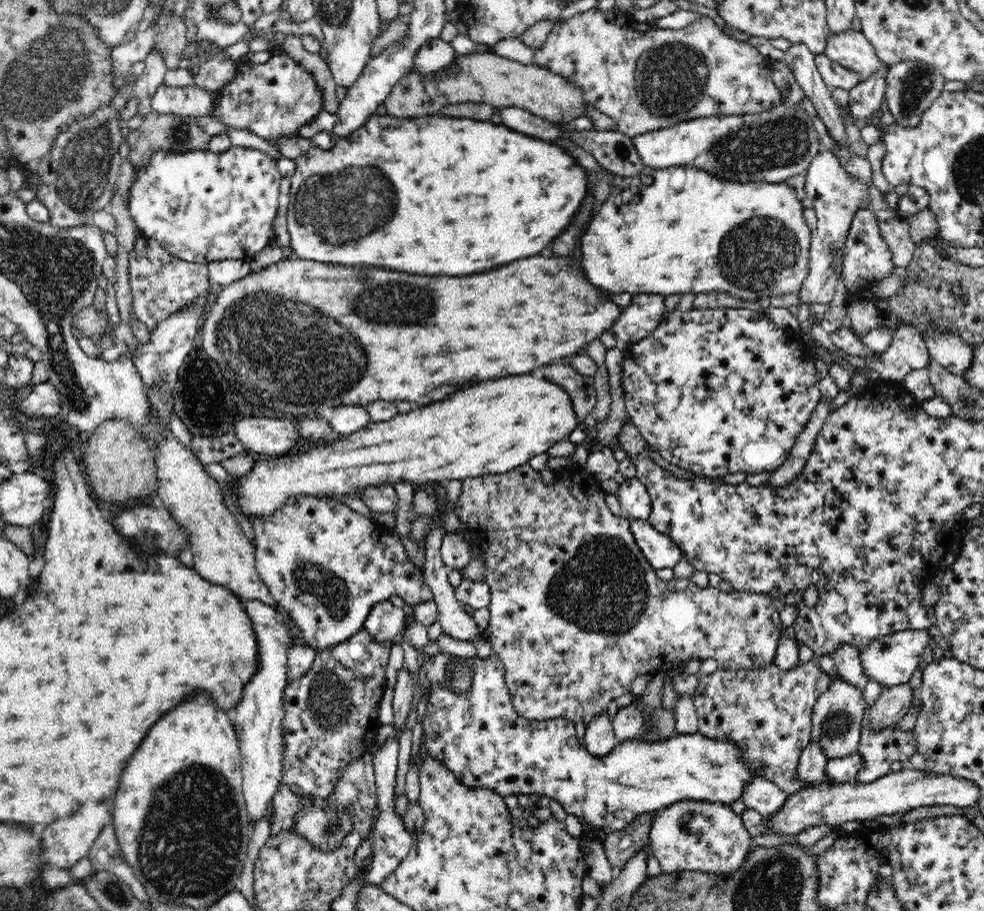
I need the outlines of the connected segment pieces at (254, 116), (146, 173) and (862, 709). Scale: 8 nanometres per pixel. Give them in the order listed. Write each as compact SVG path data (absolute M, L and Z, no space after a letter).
M276 49L266 63L238 63L232 82L217 92L211 116L224 126L249 130L264 140L276 140L282 136L298 136L298 130L320 114L322 101L313 74L306 72L286 51Z
M232 144L228 150L221 153L215 153L206 149L190 150L190 152L184 152L184 154L174 154L173 152L158 150L158 152L154 152L150 156L149 162L145 166L140 166L138 172L133 174L133 183L128 190L129 204L127 206L141 235L157 240L160 246L164 247L172 256L176 256L185 262L202 264L217 262L218 260L242 260L251 262L256 252L260 252L260 250L274 242L272 222L276 218L278 204L280 204L281 178L282 176L278 173L278 168L276 167L276 160L268 154L254 148L234 146Z
M840 679L835 680L828 690L821 694L812 708L811 742L820 743L829 760L844 758L856 754L862 734L862 720L866 715L868 703L862 695L862 690L856 685Z

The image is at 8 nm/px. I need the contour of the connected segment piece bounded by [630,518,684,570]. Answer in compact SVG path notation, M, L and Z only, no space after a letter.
M632 518L630 529L632 529L636 544L642 549L642 553L650 561L654 570L673 568L684 558L684 551L673 543L672 538L654 529L650 522Z

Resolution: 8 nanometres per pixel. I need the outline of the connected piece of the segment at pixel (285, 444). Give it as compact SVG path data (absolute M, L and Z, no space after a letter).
M254 412L234 424L234 433L247 453L268 454L270 458L287 455L288 450L300 440L299 429L294 422L261 417Z

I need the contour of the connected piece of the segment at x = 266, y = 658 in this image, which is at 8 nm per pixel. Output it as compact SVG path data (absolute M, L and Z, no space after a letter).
M248 599L243 601L246 613L252 621L254 631L256 631L256 640L258 641L258 670L252 677L252 680L244 686L242 698L238 706L234 706L231 711L231 723L235 726L238 736L238 743L241 753L242 775L243 775L243 795L245 804L249 813L249 822L251 828L262 818L271 818L273 810L273 798L276 789L280 783L283 783L283 766L284 766L284 736L283 736L283 718L285 715L283 707L283 694L287 682L287 660L288 651L296 644L293 643L295 638L301 636L299 628L291 622L291 618L283 608L266 605L258 599Z

